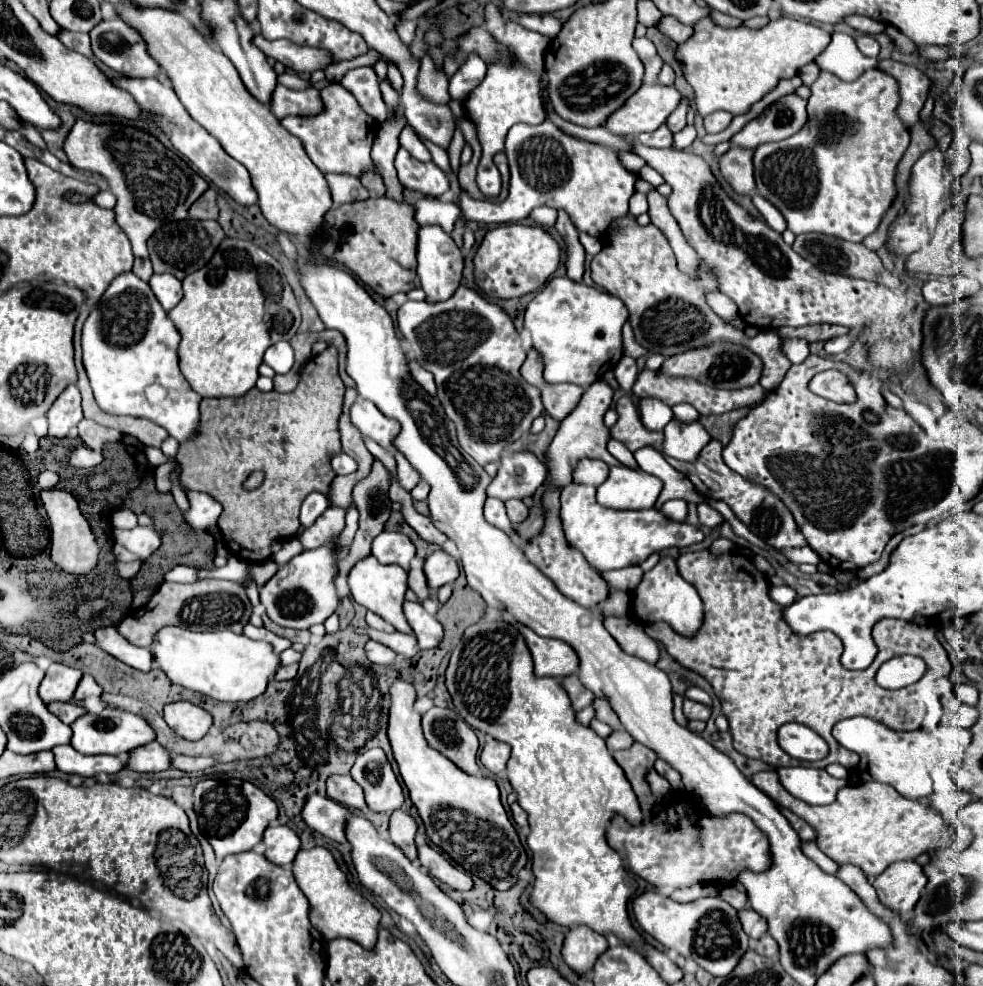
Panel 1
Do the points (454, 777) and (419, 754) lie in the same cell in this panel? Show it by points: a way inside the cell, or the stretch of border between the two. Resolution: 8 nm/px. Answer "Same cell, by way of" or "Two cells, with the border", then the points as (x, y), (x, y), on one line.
Same cell, by way of (438, 763)

